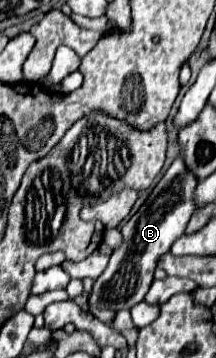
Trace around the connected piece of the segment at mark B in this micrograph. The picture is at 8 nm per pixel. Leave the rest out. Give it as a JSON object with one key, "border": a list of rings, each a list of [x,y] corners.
{"border":[[[180,157],[174,159],[170,169],[164,173],[164,177],[158,181],[158,185],[152,189],[144,205],[120,227],[124,235],[124,243],[120,249],[116,249],[110,257],[110,263],[106,271],[94,281],[92,293],[90,293],[90,305],[102,307],[102,309],[130,309],[136,303],[140,303],[154,279],[156,261],[162,253],[168,253],[170,245],[184,233],[186,223],[190,221],[194,213],[194,187],[196,177],[190,175],[184,161]]]}

